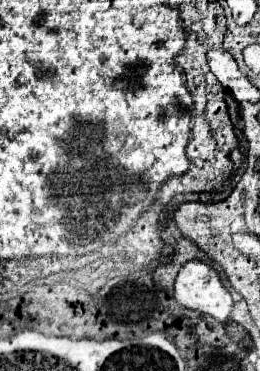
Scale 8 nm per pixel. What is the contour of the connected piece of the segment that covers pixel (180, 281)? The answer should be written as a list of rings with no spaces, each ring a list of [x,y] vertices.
[[[190,260],[180,268],[174,284],[174,298],[184,308],[210,314],[218,322],[226,322],[234,306],[218,272],[200,260]]]

